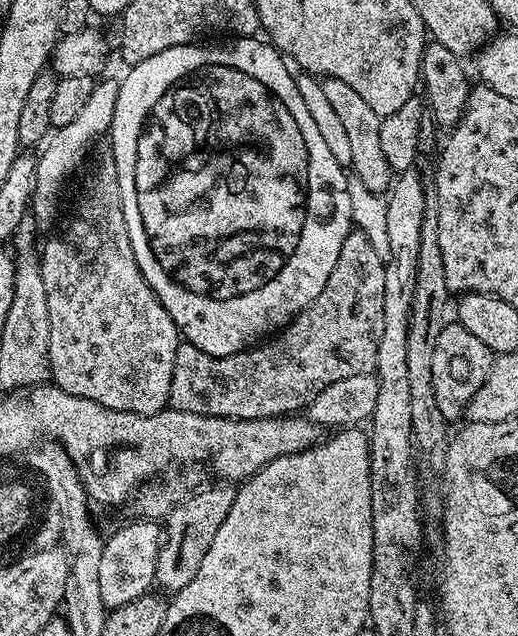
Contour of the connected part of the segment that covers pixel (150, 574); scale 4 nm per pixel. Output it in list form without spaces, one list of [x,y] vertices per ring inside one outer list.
[[[137,521],[105,536],[100,553],[100,601],[113,609],[136,601],[155,586],[157,555],[161,551],[163,528],[154,521]]]

